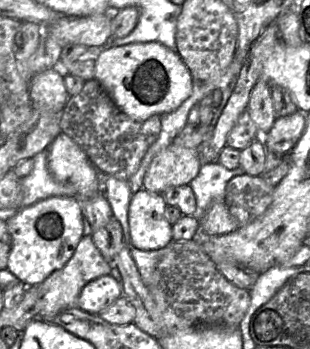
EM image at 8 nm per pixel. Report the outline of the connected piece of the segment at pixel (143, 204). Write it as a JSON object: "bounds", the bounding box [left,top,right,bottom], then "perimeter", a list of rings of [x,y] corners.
{"bounds":[128,189,172,251],"perimeter":[[[145,189],[132,194],[128,224],[130,244],[143,251],[159,250],[167,246],[172,237],[172,225],[165,218],[167,204],[162,194]]]}

